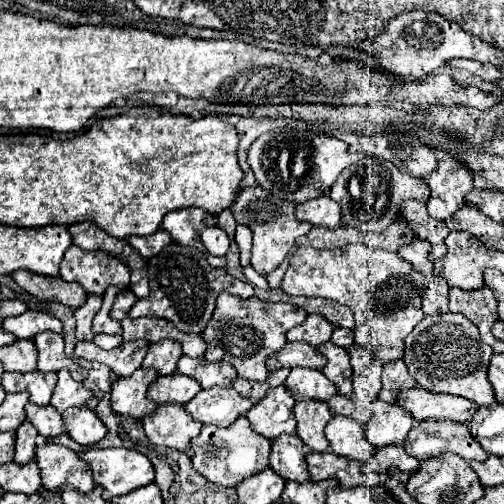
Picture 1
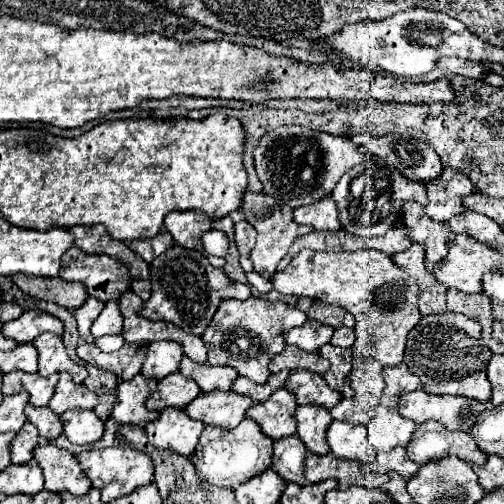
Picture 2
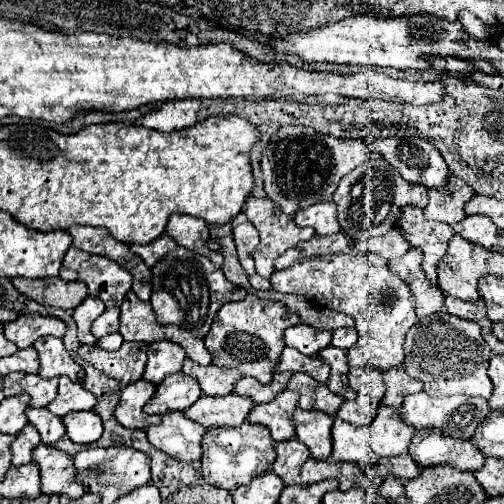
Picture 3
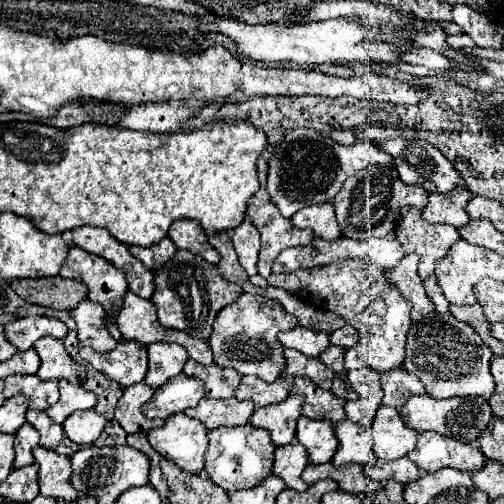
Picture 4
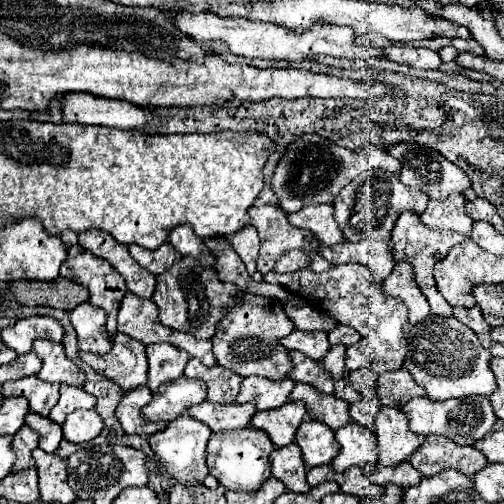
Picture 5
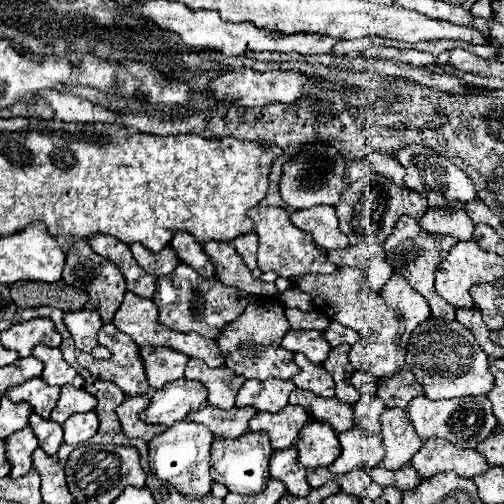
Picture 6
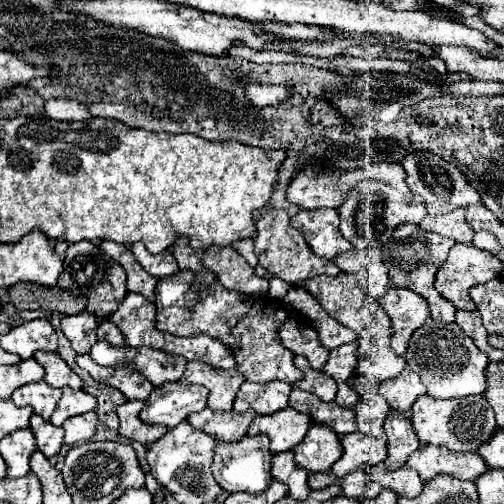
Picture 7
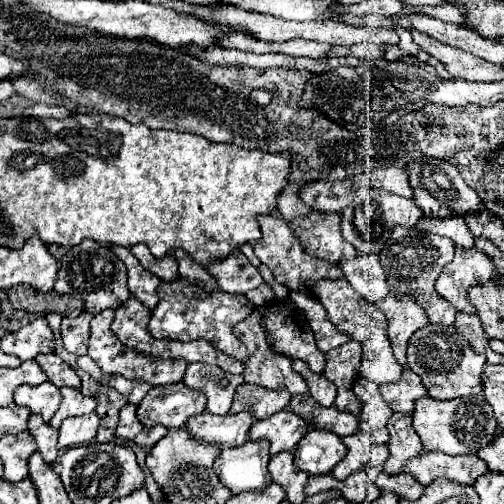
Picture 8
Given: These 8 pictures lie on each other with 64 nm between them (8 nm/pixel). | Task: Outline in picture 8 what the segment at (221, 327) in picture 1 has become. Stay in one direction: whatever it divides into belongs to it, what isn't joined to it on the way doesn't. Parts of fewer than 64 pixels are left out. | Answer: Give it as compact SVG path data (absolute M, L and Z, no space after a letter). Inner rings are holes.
M258 306L252 310L252 314L242 320L240 324L234 326L234 334L244 342L248 344L248 360L244 362L244 382L248 384L258 384L258 386L264 386L264 388L282 388L286 386L290 390L290 394L306 394L308 388L306 388L306 380L298 374L298 372L292 372L292 358L286 358L286 356L280 356L276 354L270 346L268 346L268 330L264 328L264 314L266 314L266 306Z

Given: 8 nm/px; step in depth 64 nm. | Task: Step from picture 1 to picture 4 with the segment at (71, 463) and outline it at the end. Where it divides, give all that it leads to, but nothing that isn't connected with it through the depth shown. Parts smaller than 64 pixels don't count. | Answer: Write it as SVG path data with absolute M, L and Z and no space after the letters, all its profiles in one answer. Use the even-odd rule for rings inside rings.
M36 446L34 448L34 460L38 464L38 476L40 476L40 494L62 498L62 500L76 500L78 492L70 484L72 466L70 458L64 454L58 454L50 448Z

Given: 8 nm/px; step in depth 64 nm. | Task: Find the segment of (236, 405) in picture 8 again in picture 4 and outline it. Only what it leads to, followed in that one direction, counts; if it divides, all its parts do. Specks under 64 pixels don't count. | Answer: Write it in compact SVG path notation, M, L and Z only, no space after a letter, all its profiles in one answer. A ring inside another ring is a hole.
M242 376L242 382L236 390L238 400L252 400L254 406L268 406L282 402L290 394L292 376L278 376L274 382L264 382L258 376Z

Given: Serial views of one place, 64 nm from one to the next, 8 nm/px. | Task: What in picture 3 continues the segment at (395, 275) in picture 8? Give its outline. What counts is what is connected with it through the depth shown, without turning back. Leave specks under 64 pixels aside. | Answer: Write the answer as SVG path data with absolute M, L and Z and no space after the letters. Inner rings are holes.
M416 206L404 208L400 216L400 232L408 240L412 248L420 248L424 252L422 268L432 284L438 284L436 280L436 264L442 260L442 256L448 250L448 240L454 236L454 230L448 224L432 222L424 218L424 212Z

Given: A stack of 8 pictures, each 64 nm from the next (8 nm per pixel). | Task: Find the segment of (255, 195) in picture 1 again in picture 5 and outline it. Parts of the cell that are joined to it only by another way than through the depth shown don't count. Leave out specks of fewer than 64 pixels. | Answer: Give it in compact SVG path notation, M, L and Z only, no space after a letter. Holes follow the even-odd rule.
M264 204L264 206L260 206L260 208L252 206L252 208L248 210L248 214L250 214L252 224L256 226L256 230L258 230L258 234L260 234L260 256L258 256L258 272L260 272L260 274L268 274L268 272L274 268L276 260L278 260L286 250L294 250L294 248L296 248L296 250L306 250L306 252L310 252L310 258L312 258L310 268L312 268L314 272L324 272L324 270L330 268L330 264L316 254L316 246L318 246L320 242L312 236L312 232L300 230L300 228L292 226L292 224L288 222L286 214L284 214L278 206L272 206L272 204Z

